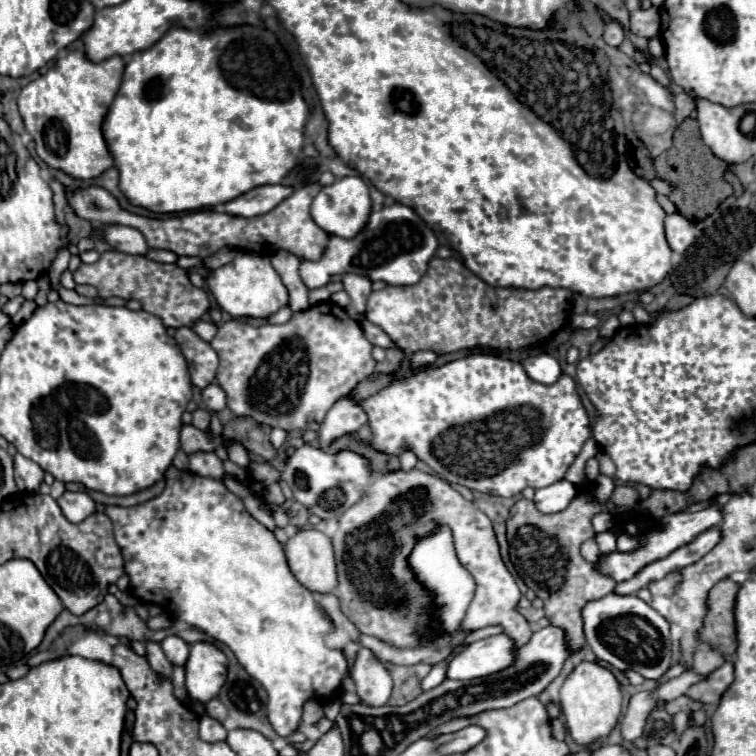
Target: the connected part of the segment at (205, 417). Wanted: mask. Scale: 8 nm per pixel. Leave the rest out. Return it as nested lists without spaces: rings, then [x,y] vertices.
[[[198,409],[192,413],[192,425],[198,427],[200,431],[208,431],[210,427],[210,413],[206,409]]]

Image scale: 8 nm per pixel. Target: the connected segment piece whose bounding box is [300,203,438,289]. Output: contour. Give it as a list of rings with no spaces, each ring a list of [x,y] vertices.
[[[394,203],[380,211],[372,211],[368,225],[354,239],[330,237],[324,255],[318,261],[302,261],[300,277],[308,289],[324,287],[330,277],[356,273],[370,281],[384,281],[388,285],[414,285],[428,269],[428,261],[438,249],[438,239],[432,229],[406,205]]]

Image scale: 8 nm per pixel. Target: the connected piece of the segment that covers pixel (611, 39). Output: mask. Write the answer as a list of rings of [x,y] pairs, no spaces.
[[[616,21],[606,23],[604,41],[606,41],[610,47],[620,47],[620,45],[622,45],[622,41],[624,41],[624,31],[622,31],[622,27],[620,27]]]

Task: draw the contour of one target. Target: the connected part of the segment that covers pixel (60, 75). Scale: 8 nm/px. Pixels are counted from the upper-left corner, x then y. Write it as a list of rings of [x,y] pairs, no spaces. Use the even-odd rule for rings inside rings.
[[[70,51],[20,91],[18,111],[36,143],[38,157],[48,167],[64,171],[72,179],[90,181],[114,165],[102,135],[102,119],[120,87],[122,71],[122,57],[114,55],[102,63],[92,63],[82,53]]]

